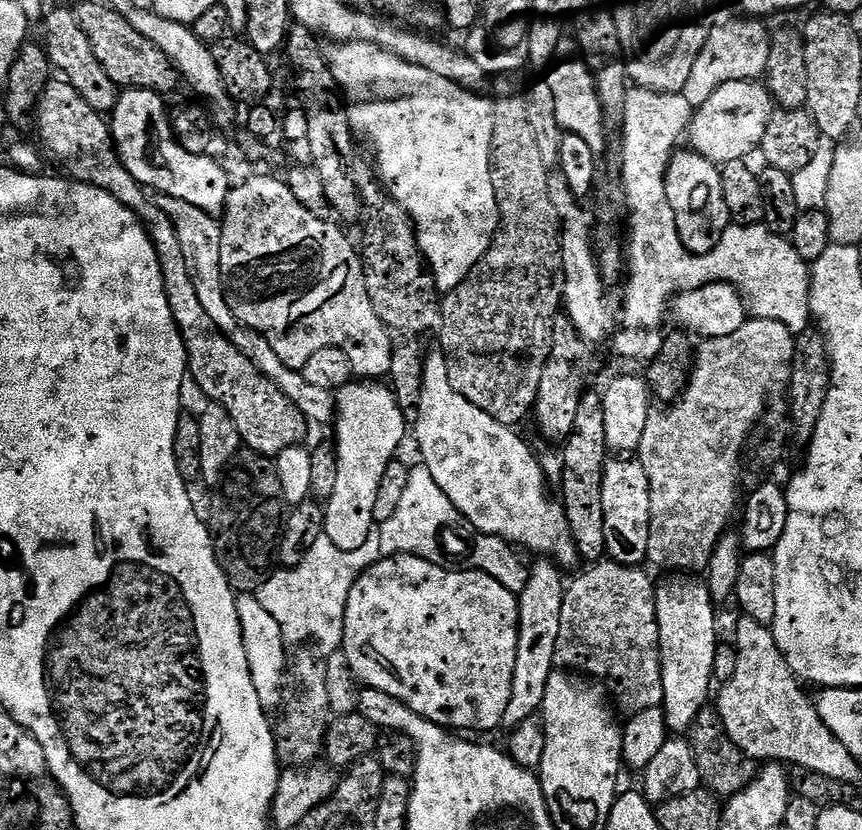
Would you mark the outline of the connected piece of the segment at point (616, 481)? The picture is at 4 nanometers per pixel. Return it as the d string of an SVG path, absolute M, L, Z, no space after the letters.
M612 458L600 474L600 519L604 522L604 552L616 564L635 569L649 555L646 525L652 519L648 480L632 458Z

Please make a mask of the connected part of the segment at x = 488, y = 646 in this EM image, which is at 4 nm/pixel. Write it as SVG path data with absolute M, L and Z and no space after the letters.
M399 555L393 556L392 559L376 560L371 567L361 572L360 575L356 577L356 582L352 585L351 590L348 591L348 598L342 609L342 628L344 624L344 649L342 649L342 655L349 673L351 673L351 675L355 677L364 688L373 688L374 690L381 692L388 696L389 699L403 706L407 711L412 712L413 715L420 716L421 719L428 720L445 730L457 730L456 728L461 728L461 730L464 731L461 733L464 734L472 734L468 732L488 732L495 726L495 724L499 725L501 723L504 706L508 701L508 691L512 685L512 671L514 670L514 658L516 657L516 625L518 623L518 614L513 611L508 611L506 606L502 606L499 603L499 593L501 591L500 584L497 583L496 580L485 575L482 571L471 571L472 572L447 572L447 570L444 569L444 566L441 566L440 564L432 564L430 561L424 560L422 557L412 555Z

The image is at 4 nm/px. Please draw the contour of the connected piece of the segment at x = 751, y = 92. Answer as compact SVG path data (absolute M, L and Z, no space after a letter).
M734 81L722 85L693 113L688 131L691 149L709 163L733 165L730 163L742 159L751 148L759 149L773 111L772 97L763 83Z

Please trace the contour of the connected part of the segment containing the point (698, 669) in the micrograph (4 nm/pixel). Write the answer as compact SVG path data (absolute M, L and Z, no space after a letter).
M668 574L654 588L654 620L656 636L660 639L660 696L664 699L662 720L667 731L680 734L700 712L700 703L708 692L708 659L712 656L712 631L716 628L716 616L712 613L714 601L703 579L695 580L692 574Z

